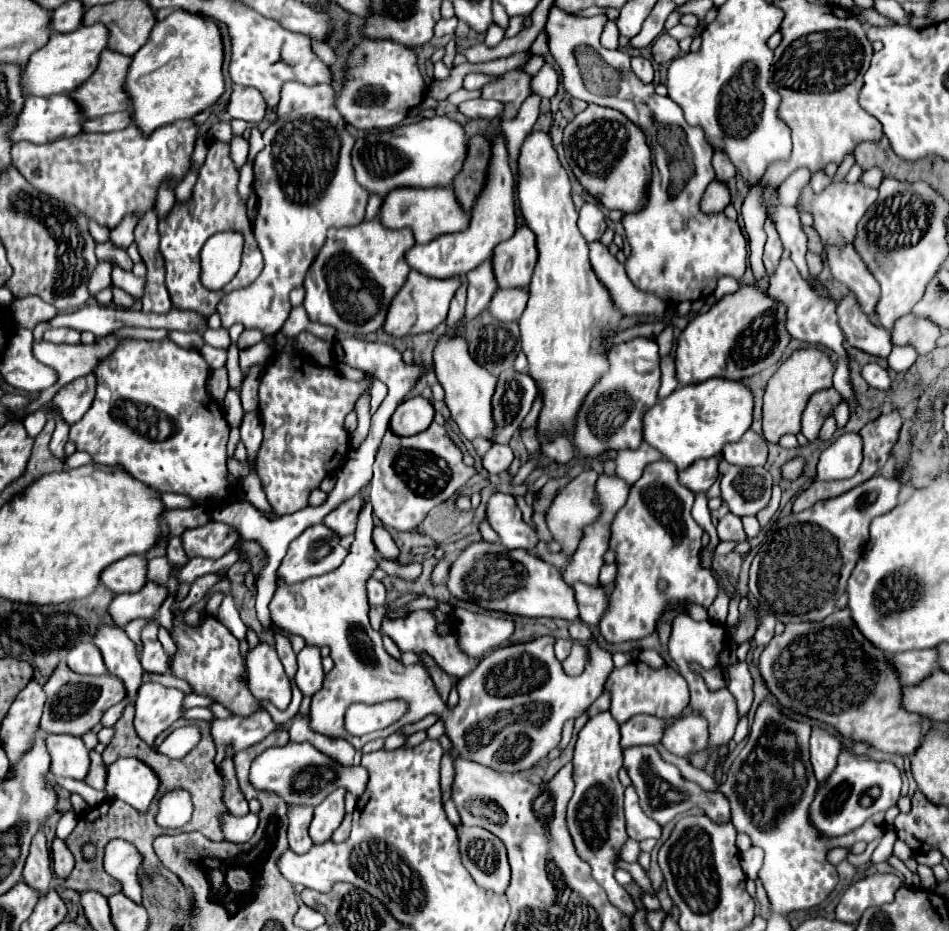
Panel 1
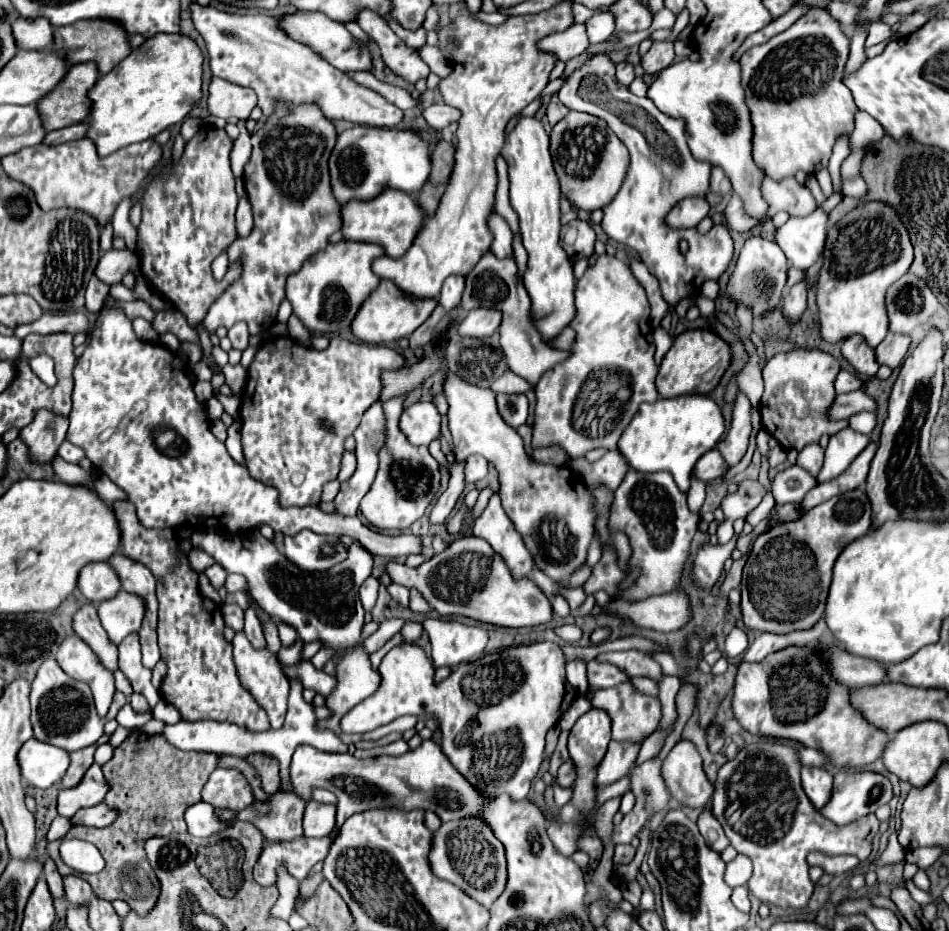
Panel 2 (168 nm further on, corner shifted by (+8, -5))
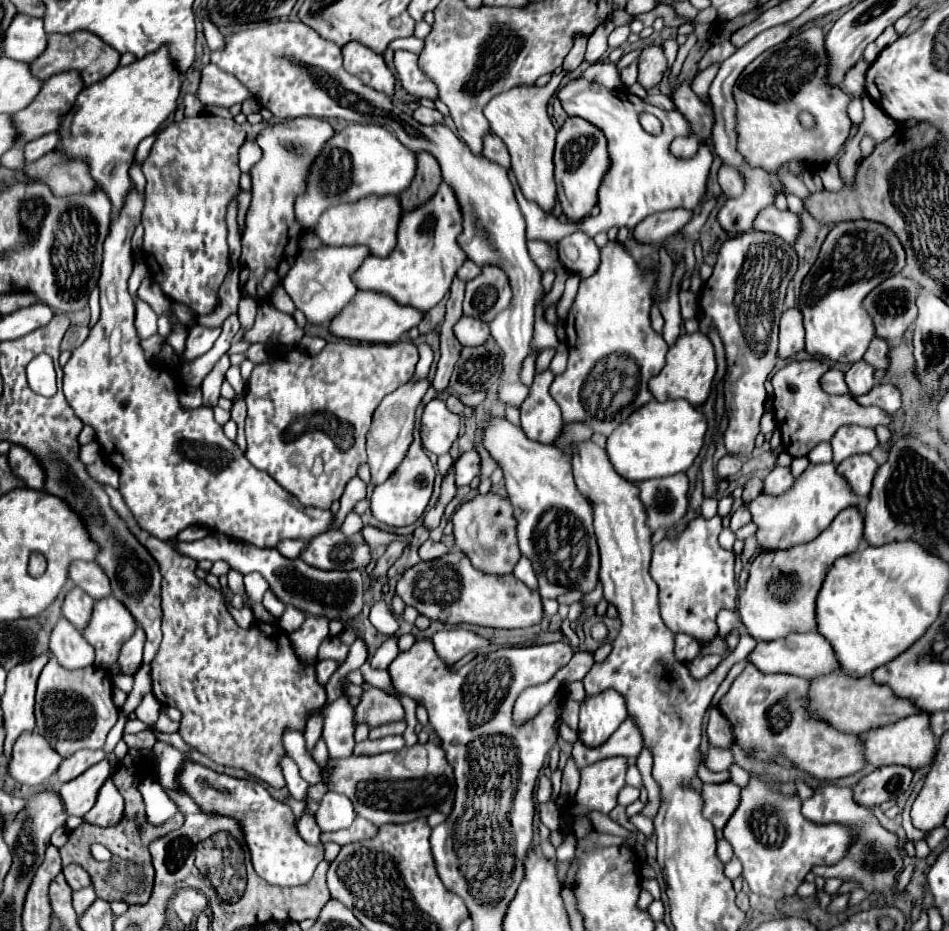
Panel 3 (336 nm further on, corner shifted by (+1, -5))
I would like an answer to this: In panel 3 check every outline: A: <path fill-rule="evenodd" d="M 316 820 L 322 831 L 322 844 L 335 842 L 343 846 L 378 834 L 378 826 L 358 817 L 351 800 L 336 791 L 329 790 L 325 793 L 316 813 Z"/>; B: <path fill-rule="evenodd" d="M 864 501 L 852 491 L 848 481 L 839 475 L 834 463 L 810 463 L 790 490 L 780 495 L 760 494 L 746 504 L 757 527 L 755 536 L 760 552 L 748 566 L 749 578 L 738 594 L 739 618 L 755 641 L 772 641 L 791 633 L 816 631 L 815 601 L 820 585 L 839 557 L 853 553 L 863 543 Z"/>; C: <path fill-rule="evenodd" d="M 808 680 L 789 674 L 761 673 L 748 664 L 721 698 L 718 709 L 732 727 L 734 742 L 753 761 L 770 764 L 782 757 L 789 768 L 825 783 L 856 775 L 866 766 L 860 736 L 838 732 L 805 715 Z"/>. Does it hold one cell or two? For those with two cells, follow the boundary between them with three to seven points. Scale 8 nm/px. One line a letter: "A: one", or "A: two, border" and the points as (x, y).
A: two, border (358, 818), (346, 828), (322, 832)
B: two, border (860, 508), (845, 508), (817, 536), (807, 542), (785, 549), (760, 551)
C: one

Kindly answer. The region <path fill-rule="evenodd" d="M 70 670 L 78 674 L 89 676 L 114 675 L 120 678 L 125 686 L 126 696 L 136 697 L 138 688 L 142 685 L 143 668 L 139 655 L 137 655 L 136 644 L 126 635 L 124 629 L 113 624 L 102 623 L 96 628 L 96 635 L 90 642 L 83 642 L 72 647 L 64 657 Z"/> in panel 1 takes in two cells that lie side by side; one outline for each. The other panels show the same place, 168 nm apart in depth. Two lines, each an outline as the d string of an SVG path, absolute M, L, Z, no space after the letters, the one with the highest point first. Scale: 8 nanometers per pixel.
M102 623L96 628L96 635L91 641L100 649L111 675L122 680L126 696L136 697L138 688L143 683L143 668L136 644L126 635L125 630L114 623Z
M83 642L72 647L64 657L70 670L89 676L111 675L96 644Z

